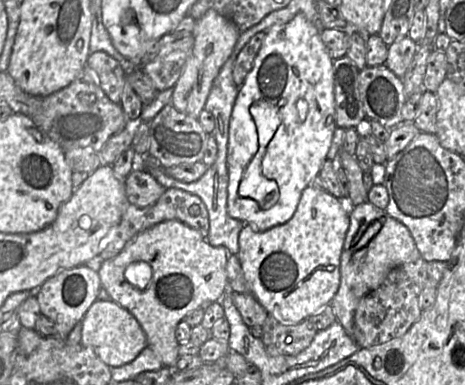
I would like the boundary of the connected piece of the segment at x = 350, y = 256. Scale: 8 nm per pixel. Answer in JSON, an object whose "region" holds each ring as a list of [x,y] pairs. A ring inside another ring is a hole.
{"region":[[[368,200],[350,207],[350,224],[340,263],[340,285],[330,306],[337,321],[353,338],[354,313],[362,297],[377,289],[394,268],[421,257],[409,229]]]}

